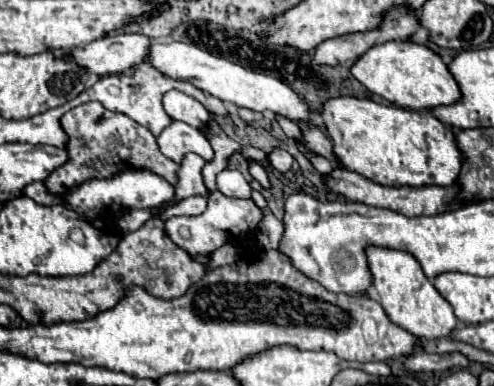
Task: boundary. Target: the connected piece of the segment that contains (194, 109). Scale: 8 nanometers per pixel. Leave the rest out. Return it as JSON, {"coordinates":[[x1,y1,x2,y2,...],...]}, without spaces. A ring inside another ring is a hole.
{"coordinates":[[178,90,166,92,162,104,164,104,164,110,172,118,182,120,182,122,186,122,186,124,190,124,194,128,200,128,200,130,204,130,208,126,208,122,214,120,214,116,198,100,194,100,188,94,182,94]]}

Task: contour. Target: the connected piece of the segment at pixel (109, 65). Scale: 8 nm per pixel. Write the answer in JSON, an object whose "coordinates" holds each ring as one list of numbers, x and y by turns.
{"coordinates":[[118,34,98,38,84,48,74,48,76,62,88,72,98,76,120,74,136,64,142,64,150,56,150,38,142,34]]}

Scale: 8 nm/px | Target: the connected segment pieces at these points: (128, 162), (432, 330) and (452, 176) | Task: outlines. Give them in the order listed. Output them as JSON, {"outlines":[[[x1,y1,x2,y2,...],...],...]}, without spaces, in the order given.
{"outlines":[[[86,102,82,106,72,108,62,116,62,128,68,134,68,162,54,170,44,184,54,194,66,194,78,184,90,180,90,178,108,178,114,176,126,168,146,168,150,172,156,172,170,180,170,184,176,184,176,170,180,168,176,162,168,160,164,154,160,154,156,138,152,132,138,122,130,120,126,114,110,112,98,102]],[[368,246,366,256,368,256,370,274,372,274,372,284,376,286,378,294,380,294,380,304,394,324,398,324,406,332,410,332,418,338,426,338,426,340,446,338,456,328,458,322,452,312,452,306,434,288,430,278,424,274,422,266,410,252]],[[332,98,322,110,326,134,334,140,334,152,340,162,364,178,382,186,450,186,458,180,462,168,462,152,458,152,456,132,442,124,430,110,406,110,384,106,370,98]]]}

